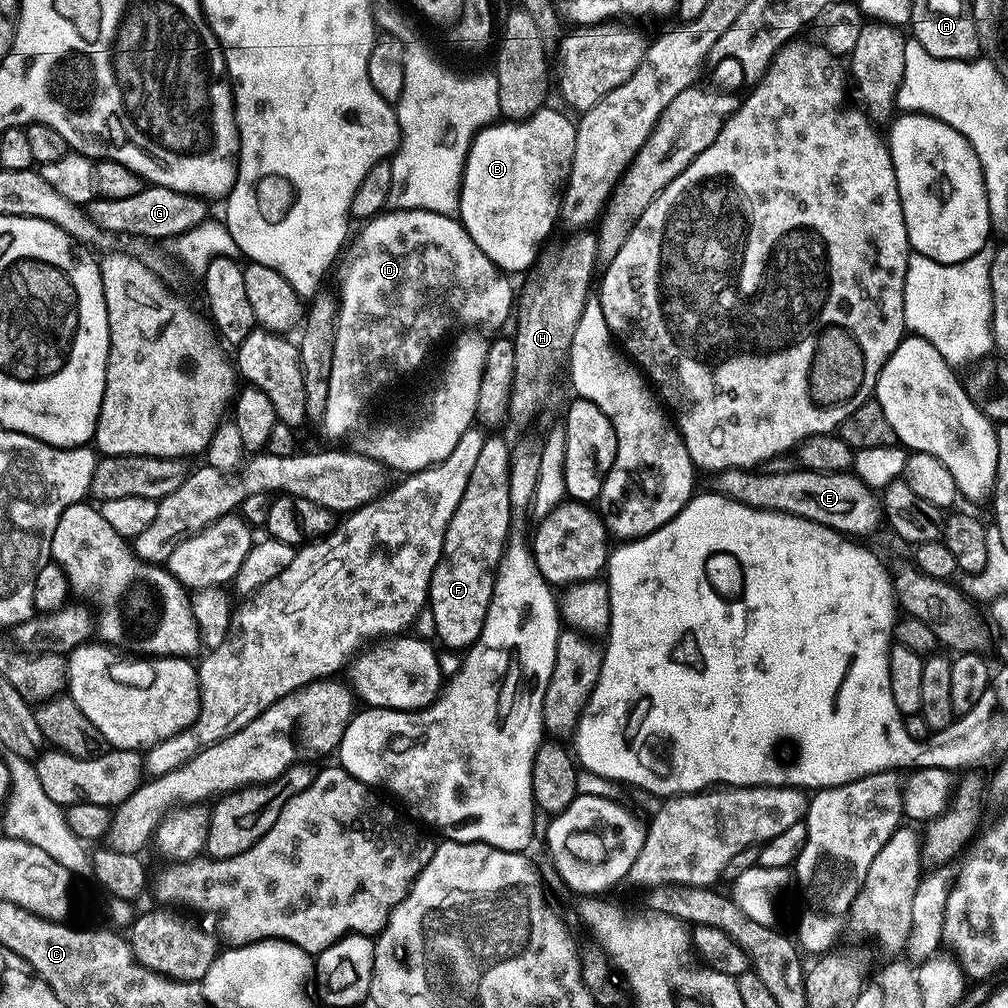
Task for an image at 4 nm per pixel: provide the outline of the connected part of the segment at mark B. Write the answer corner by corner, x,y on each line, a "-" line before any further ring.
545,106
538,109
534,115
520,120
505,119
503,122
493,122
488,127
481,128
472,139
472,145
464,163
464,176
460,179
458,219
463,224
466,234
470,234
470,238
474,238
474,246
478,246
478,250
482,250
482,254
486,254
486,258
496,264
496,267
505,274
526,271
535,262
536,255
539,254
540,247
544,244
544,239
552,232
552,227
557,227
560,218
560,198
574,162
574,142
576,141
576,126
573,117
568,117
569,113
564,112
559,112
558,109
551,108
551,106

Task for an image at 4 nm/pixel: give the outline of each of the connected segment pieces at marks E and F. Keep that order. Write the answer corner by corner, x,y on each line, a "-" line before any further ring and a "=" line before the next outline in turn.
728,468
715,477
715,491
721,496
748,504
752,508
766,508
770,512
788,512
824,524
828,528
852,538
864,538
882,522
882,506
878,496
859,476
848,472
780,472
759,476
756,470
=
489,435
478,454
476,465
470,474
470,482
466,482
466,494
462,494
462,502
458,502
458,510
454,510
454,518
450,518
450,526
444,539
444,553
440,556
438,566
432,575
428,587
427,607
432,610
436,636
445,649
467,649
482,634
482,626
486,622
486,610
490,606
492,587
496,581
496,569
500,567
500,559
509,543
508,527
512,524
514,509
510,502
510,470
513,453
508,452
508,444
500,436

